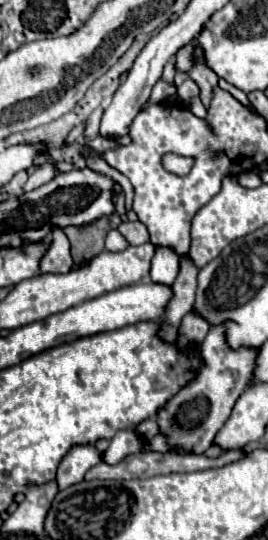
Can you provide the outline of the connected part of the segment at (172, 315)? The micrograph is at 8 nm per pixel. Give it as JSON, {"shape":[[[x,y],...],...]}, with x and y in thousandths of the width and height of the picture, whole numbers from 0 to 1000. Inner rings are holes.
{"shape":[[[709,474],[672,478],[672,504],[657,511],[657,522],[642,526],[649,548],[642,548],[642,559],[627,563],[627,574],[619,574],[612,589],[597,593],[597,600],[604,600],[597,622],[627,633],[649,633],[679,585],[724,567],[731,530],[739,530],[739,522],[731,522],[739,500],[746,496],[724,489],[724,481]]]}

